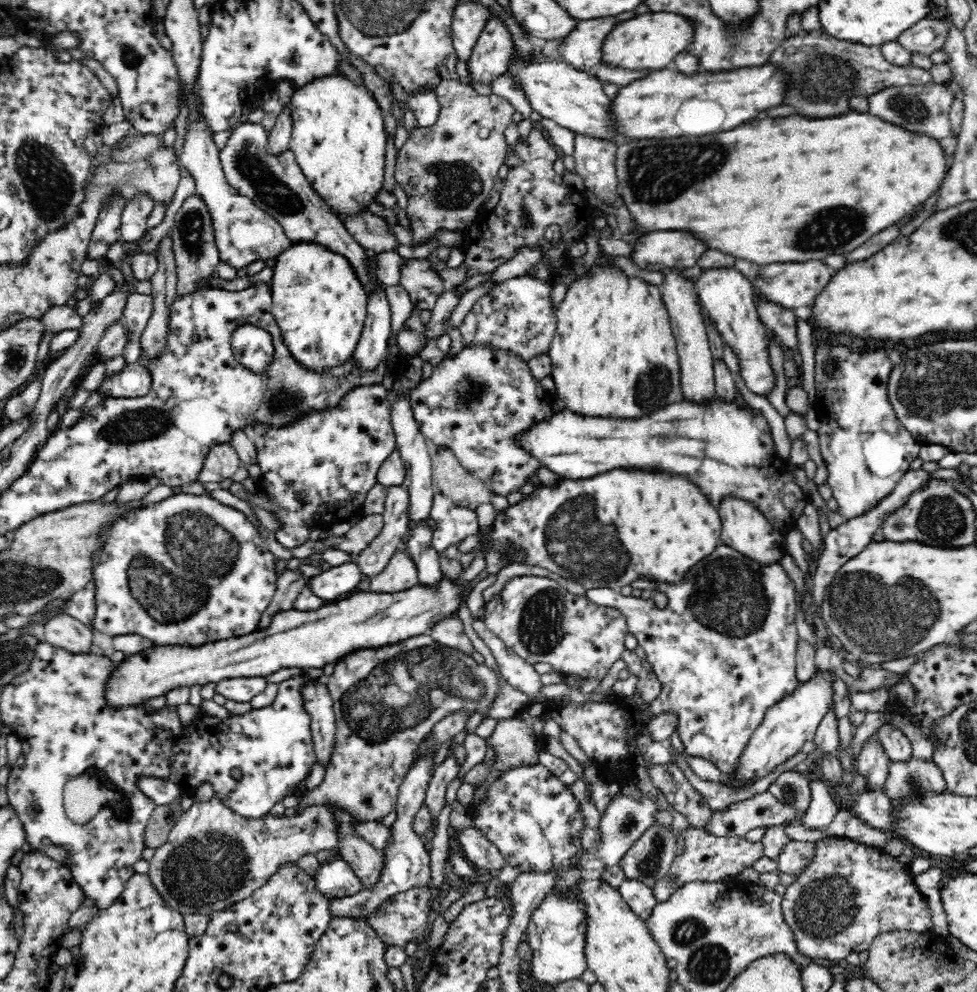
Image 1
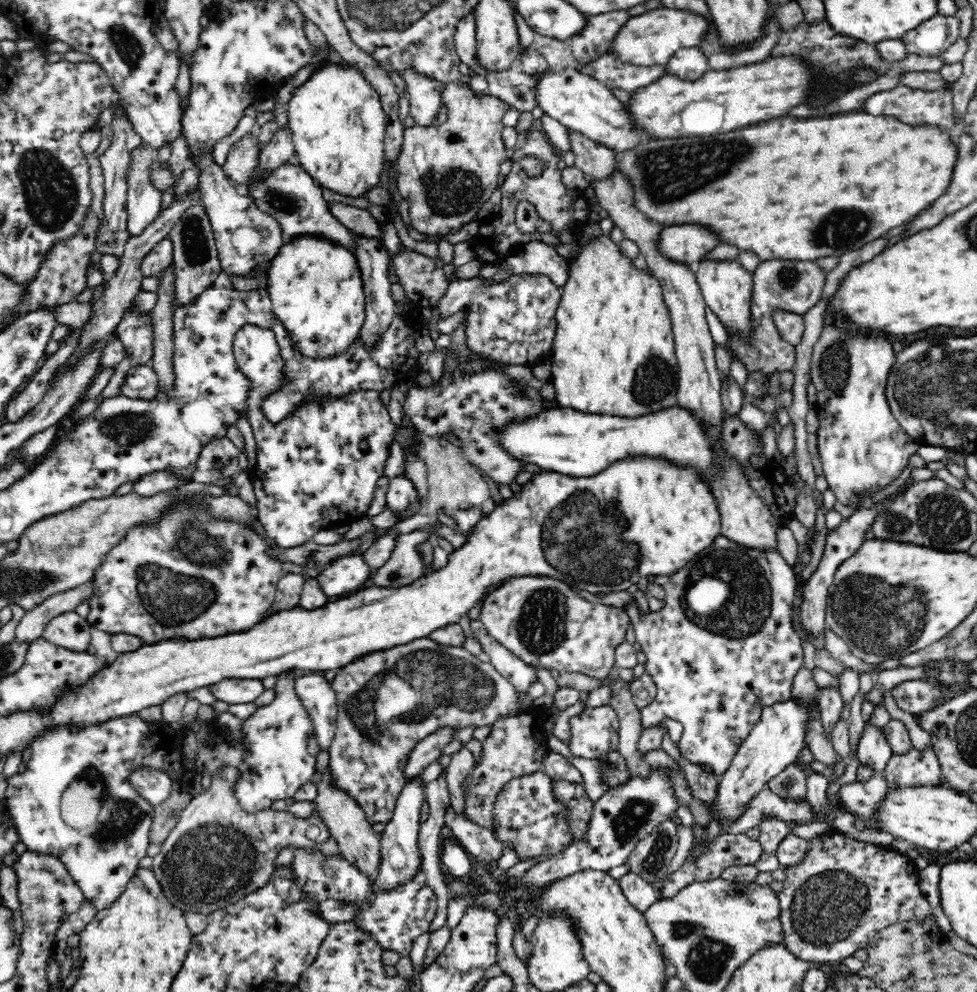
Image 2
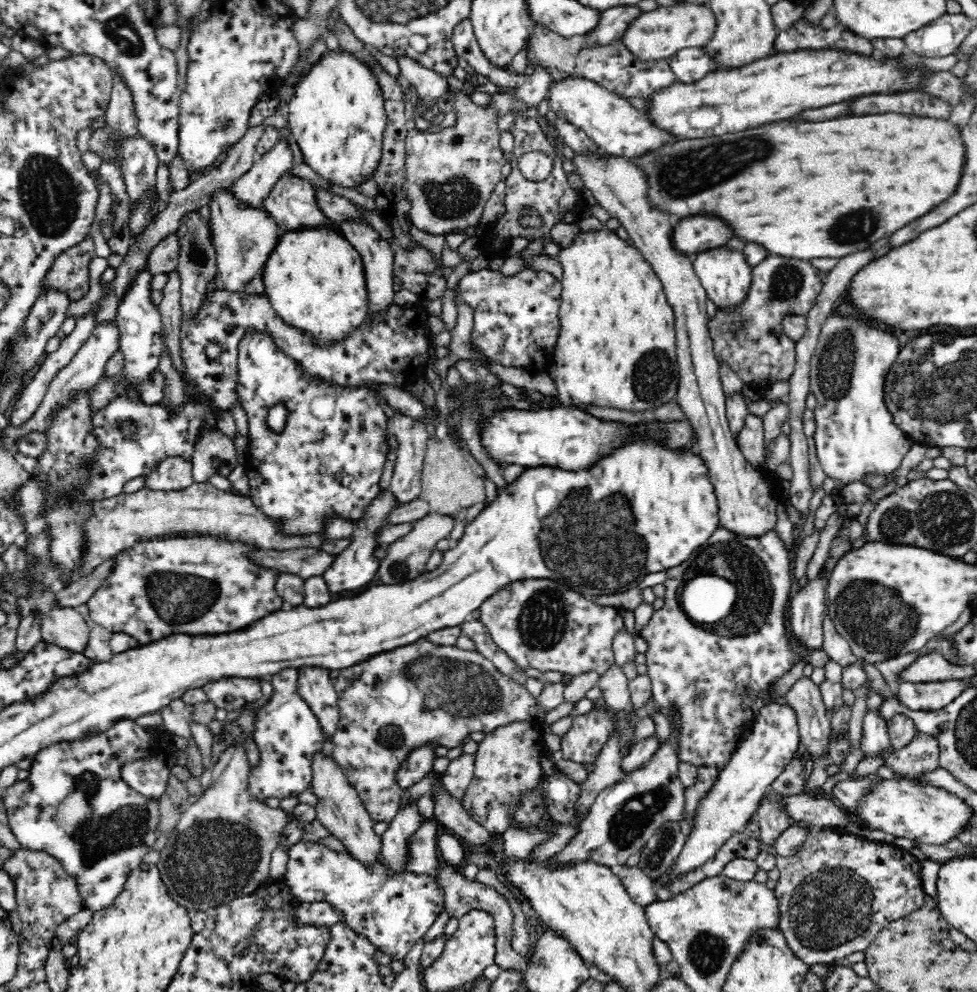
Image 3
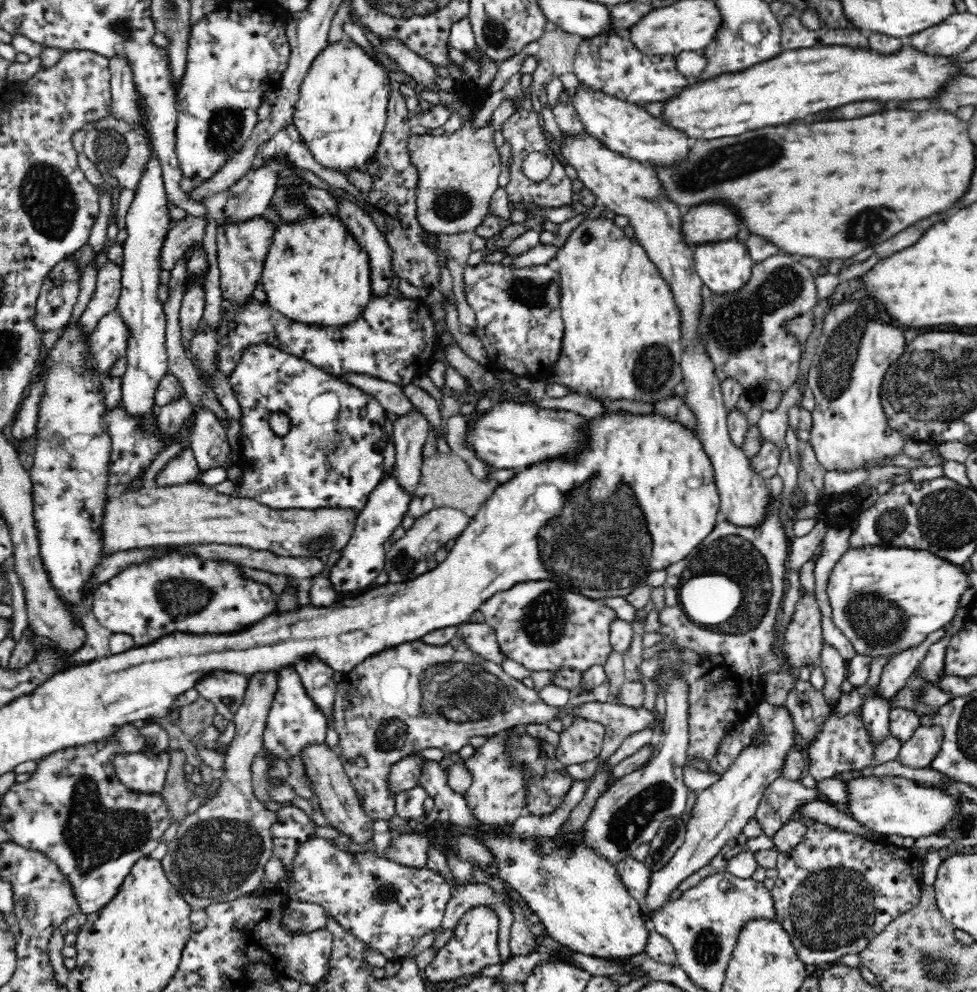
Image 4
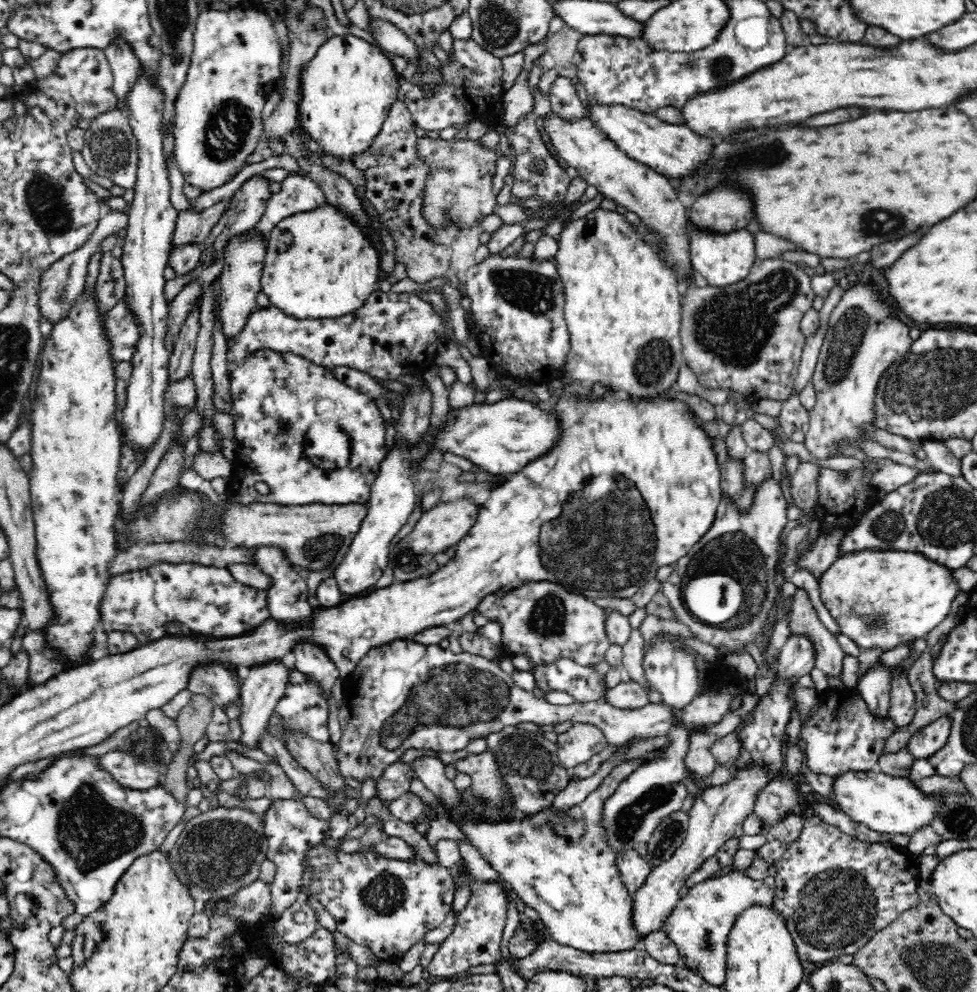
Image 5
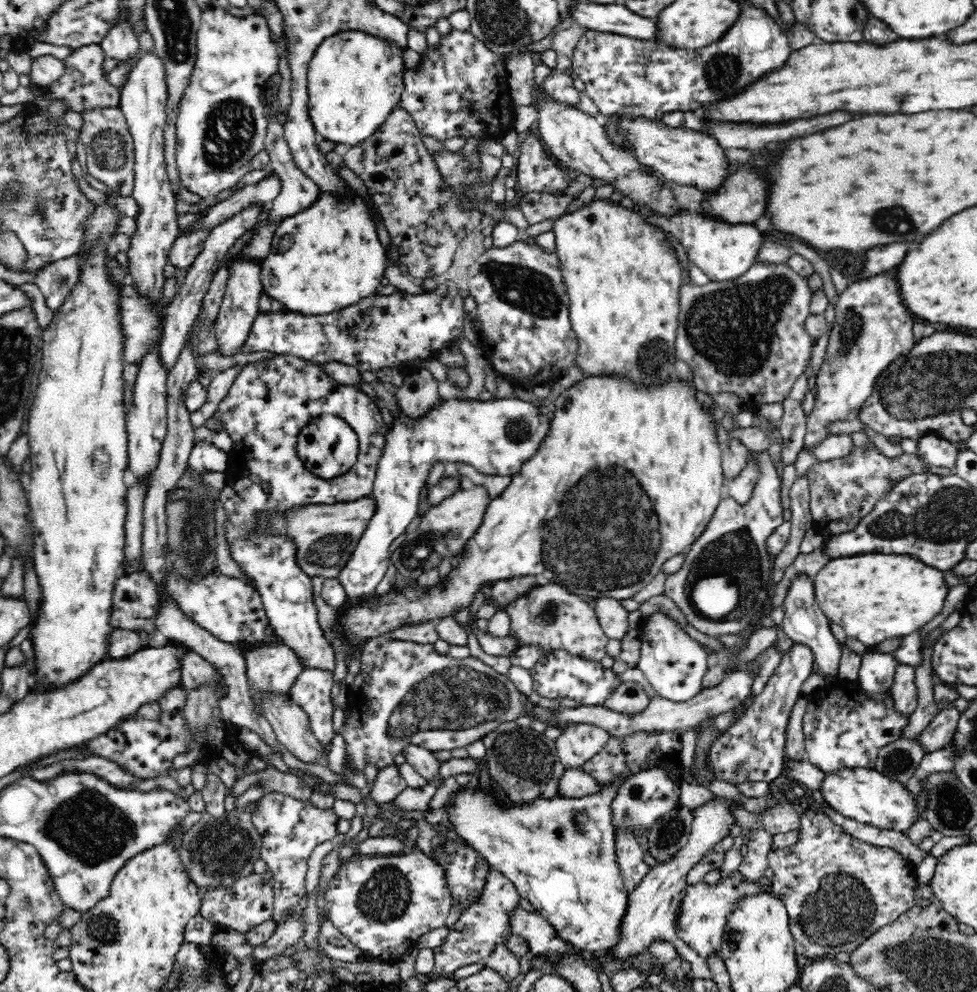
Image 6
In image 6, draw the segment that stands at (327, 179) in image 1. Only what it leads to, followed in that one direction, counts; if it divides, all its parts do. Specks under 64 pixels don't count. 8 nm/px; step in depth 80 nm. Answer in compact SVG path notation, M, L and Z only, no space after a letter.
M340 31L325 38L307 68L306 110L316 134L336 144L339 152L372 137L404 90L402 54L394 43L362 31Z

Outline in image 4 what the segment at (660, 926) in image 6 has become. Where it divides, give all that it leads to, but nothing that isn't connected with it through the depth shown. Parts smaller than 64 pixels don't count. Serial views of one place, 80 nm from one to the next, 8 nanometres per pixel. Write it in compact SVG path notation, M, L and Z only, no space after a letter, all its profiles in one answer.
M765 700L756 706L758 719L760 720L760 729L755 737L749 744L743 747L738 756L732 760L727 770L721 774L720 779L712 784L706 790L697 793L693 808L691 810L691 817L688 820L687 831L685 834L685 841L682 846L676 851L676 854L664 865L662 870L653 872L651 874L650 886L645 900L642 902L642 909L645 916L650 919L650 912L664 906L666 902L670 902L672 898L668 895L677 892L676 886L686 880L690 874L694 874L696 871L700 871L703 866L706 866L712 858L718 853L722 852L722 848L726 846L726 843L733 838L736 838L738 834L743 832L744 825L755 816L756 809L759 802L764 796L766 788L776 782L781 777L785 760L788 753L794 749L794 736L796 734L796 728L790 711L785 706L773 706L768 704Z

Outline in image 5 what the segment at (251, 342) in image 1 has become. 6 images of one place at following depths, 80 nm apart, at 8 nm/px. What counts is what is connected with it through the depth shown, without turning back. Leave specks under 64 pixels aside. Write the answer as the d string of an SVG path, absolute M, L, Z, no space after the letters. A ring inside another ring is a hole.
M270 348L254 350L245 359L233 366L229 374L230 388L233 398L232 416L235 420L235 452L234 469L229 474L229 486L226 499L230 502L272 503L280 506L313 505L347 505L367 504L373 482L379 473L382 461L387 455L386 423L376 400L354 387L340 382L326 367L302 358L294 353L276 352ZM278 422L285 422L287 429L280 429ZM317 423L336 423L340 430L348 435L351 448L348 462L336 468L320 468L304 454L306 435L310 427ZM256 482L265 482L269 493L262 495L256 491Z

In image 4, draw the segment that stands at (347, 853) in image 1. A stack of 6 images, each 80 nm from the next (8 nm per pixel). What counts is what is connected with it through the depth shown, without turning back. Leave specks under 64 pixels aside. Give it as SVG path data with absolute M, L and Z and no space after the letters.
M325 744L308 745L308 748L302 751L302 758L313 792L319 800L319 808L326 818L327 824L336 829L339 835L347 835L350 842L354 842L356 845L367 846L369 843L373 843L374 820L365 813L362 801L347 776L342 761L333 749Z

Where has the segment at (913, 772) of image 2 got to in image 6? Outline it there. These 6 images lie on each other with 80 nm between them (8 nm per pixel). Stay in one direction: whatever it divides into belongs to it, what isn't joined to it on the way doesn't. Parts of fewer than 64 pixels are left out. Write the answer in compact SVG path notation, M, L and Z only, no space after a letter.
M948 708L938 714L930 726L916 736L916 743L922 747L924 754L944 748L952 741L952 736L957 728L961 712Z

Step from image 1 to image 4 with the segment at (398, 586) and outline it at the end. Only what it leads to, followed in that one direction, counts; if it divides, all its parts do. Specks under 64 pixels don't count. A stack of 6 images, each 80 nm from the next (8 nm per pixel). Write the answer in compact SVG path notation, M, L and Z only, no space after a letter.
M448 507L433 508L430 512L414 520L405 535L392 543L385 551L383 569L387 574L387 582L406 582L430 570L436 550L445 545L448 540L457 539L464 528L468 526L468 520L471 518L464 512Z

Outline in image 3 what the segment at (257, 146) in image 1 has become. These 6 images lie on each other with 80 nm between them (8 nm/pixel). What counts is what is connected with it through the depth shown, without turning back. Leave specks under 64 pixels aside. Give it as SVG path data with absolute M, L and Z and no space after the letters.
M291 172L283 173L274 184L263 201L263 209L277 222L281 234L298 232L298 230L310 230L310 228L333 228L342 236L340 223L324 215L324 211L318 205L318 190L310 180L292 175Z

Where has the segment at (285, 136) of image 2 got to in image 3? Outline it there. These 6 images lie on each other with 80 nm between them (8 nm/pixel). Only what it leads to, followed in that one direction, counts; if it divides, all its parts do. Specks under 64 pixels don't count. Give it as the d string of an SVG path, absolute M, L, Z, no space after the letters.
M285 137L278 138L278 142L257 156L248 172L230 187L234 197L250 207L263 209L263 201L278 178L291 171L293 159L291 144Z

